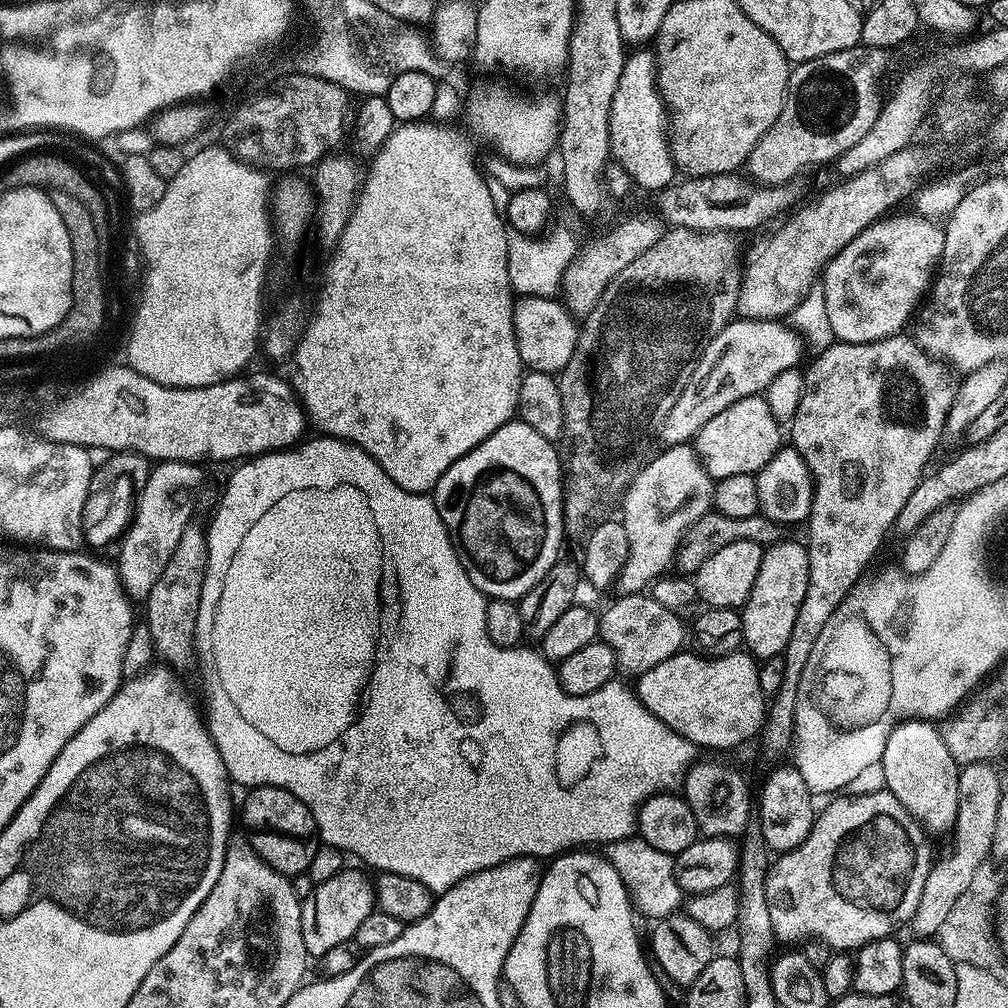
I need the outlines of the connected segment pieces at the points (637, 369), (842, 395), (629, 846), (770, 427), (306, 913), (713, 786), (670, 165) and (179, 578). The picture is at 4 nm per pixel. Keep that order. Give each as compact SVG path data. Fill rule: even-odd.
M669 227L660 235L658 242L654 242L654 246L650 246L650 250L638 254L638 258L634 258L634 262L630 262L630 266L623 268L608 283L602 298L598 298L598 306L594 306L594 310L590 310L590 314L583 317L578 328L574 354L570 354L570 362L566 362L564 369L558 373L558 383L562 394L562 414L564 415L564 434L558 451L562 461L562 479L564 481L564 523L569 533L578 531L587 522L588 515L607 496L619 497L628 487L628 483L638 475L646 463L646 456L643 456L643 444L650 443L652 435L655 432L657 435L663 429L666 414L670 414L674 402L678 402L678 394L682 394L692 373L692 368L704 352L704 347L728 325L729 320L733 319L742 279L740 244L736 240L739 239L731 232L699 232L689 228Z
M904 335L883 337L865 344L833 342L804 372L801 402L790 423L790 444L806 462L813 482L812 513L806 521L808 585L806 598L802 598L802 606L798 606L798 618L794 618L794 630L790 630L790 642L786 642L782 653L785 660L782 684L771 697L764 714L764 725L760 727L760 752L766 759L776 760L772 762L783 761L780 759L789 755L798 682L806 658L810 658L818 634L822 634L822 626L830 622L853 586L869 571L868 563L875 558L884 535L893 531L898 514L902 514L902 506L906 506L906 498L914 494L914 486L918 486L925 475L928 459L940 435L946 432L944 423L956 397L957 381L952 381L953 373L945 361L925 352L911 335Z
M639 836L615 840L605 845L604 857L611 863L628 892L633 909L650 920L664 919L673 915L683 903L684 893L677 884L675 857L655 850Z
M747 396L734 402L734 406L726 406L722 414L714 414L714 418L702 426L694 441L696 457L706 474L716 482L731 475L753 475L760 472L766 462L770 462L774 453L780 451L780 430L782 424L770 412L765 397Z
M352 866L345 867L343 872L334 874L334 878L330 878L326 882L315 885L312 890L311 897L303 901L300 909L300 917L302 918L302 942L306 942L306 950L309 957L318 958L322 954L326 954L326 950L330 950L339 944L348 944L353 939L358 930L358 926L362 926L362 922L366 922L366 918L376 908L376 890L371 879L367 880L360 872L355 872Z
M697 762L684 776L682 795L688 801L696 819L697 829L705 837L719 836L739 838L746 829L748 818L748 784L740 772L727 768L724 764L703 764Z
M648 50L633 52L636 53L624 61L618 90L614 90L614 102L610 102L608 150L611 159L622 166L637 189L649 188L656 194L677 179L678 169L668 149L666 109L656 87L656 57Z
M192 522L186 530L182 530L182 538L178 538L178 546L174 546L174 554L170 554L170 562L166 562L166 570L162 570L158 582L154 582L154 590L150 590L146 601L148 609L142 614L143 619L149 624L150 633L153 634L155 655L172 666L177 666L176 664L182 663L183 660L191 661L194 656L198 602L202 598L202 582L206 578L208 565L208 533L197 524Z

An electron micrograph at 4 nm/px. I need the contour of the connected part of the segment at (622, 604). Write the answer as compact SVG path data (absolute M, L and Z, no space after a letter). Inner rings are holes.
M651 594L621 595L603 613L599 613L599 639L613 651L616 667L620 672L629 672L639 678L646 670L666 662L685 647L686 624L675 612L666 610Z

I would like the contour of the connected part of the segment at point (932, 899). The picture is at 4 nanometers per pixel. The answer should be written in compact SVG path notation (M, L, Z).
M991 763L966 764L960 768L960 777L958 778L958 814L956 815L956 823L950 833L952 839L952 853L944 857L942 860L937 859L933 863L932 868L928 871L926 878L926 886L922 890L922 898L918 902L918 906L914 910L910 921L910 929L912 928L912 936L916 938L932 938L937 935L942 926L942 922L946 922L946 917L950 915L950 910L954 910L954 902L958 902L958 898L962 898L962 894L967 888L973 887L976 871L987 861L992 849L992 838L994 836L994 822L998 820L998 806L1000 805L1000 797L1002 789L1000 789L1000 776L992 769Z

